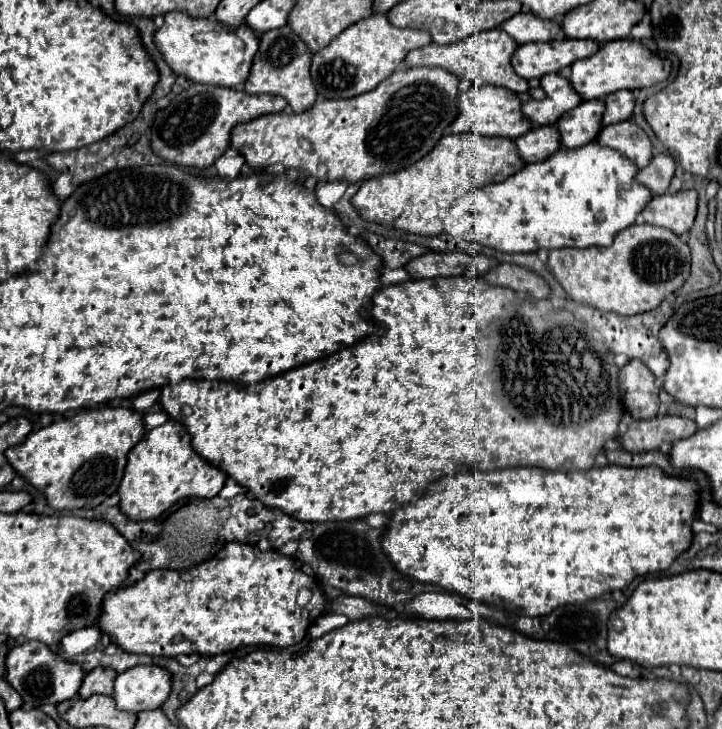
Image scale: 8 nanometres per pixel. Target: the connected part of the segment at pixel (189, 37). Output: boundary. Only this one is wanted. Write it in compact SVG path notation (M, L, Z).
M171 11L165 15L163 27L155 33L155 43L177 75L185 75L193 83L201 81L205 85L229 85L231 89L243 89L253 57L259 49L259 35L245 23L229 27L215 19L197 19L185 11Z

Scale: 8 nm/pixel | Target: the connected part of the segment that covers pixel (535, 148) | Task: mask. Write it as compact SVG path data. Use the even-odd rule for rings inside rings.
M555 125L535 127L529 133L515 139L519 155L525 163L537 163L551 157L561 147L561 135Z

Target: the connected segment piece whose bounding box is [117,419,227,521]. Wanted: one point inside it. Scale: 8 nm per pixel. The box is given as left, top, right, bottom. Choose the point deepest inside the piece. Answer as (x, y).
(162, 468)

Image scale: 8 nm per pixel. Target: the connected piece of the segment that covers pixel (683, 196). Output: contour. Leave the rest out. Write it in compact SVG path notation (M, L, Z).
M695 189L655 195L643 209L643 219L645 223L663 225L673 229L677 235L683 235L691 229L695 221L697 199L699 195Z

